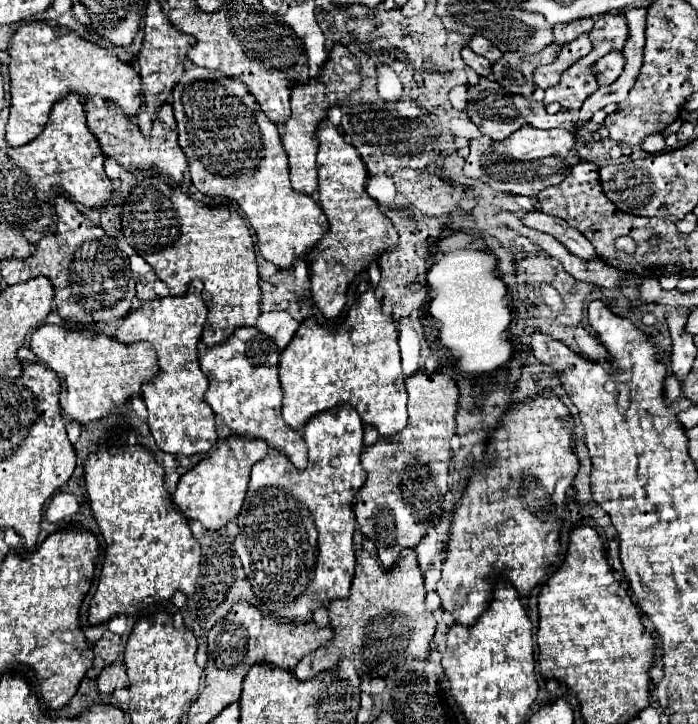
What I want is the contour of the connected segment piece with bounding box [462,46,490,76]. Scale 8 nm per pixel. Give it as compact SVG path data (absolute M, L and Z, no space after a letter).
M468 46L462 48L462 60L464 60L470 68L474 68L480 76L488 76L488 74L490 74L490 62L488 62L484 56L474 54Z

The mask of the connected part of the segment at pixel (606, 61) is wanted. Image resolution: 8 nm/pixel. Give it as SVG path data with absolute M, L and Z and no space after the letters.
M612 50L606 56L602 56L596 62L596 70L598 70L598 84L612 84L624 70L624 54L622 50Z

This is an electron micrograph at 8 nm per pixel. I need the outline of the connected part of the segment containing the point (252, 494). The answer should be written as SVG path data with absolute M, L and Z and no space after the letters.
M340 406L320 412L308 420L304 431L309 457L304 470L296 472L290 460L278 452L270 452L264 460L254 464L248 494L238 516L240 532L234 542L234 550L240 556L256 598L266 604L274 618L294 624L310 622L312 614L320 606L328 606L332 600L350 596L350 584L354 578L352 536L356 530L352 502L366 480L366 470L360 464L364 426L354 408Z

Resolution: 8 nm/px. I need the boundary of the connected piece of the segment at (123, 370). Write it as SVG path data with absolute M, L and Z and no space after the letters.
M46 324L46 326L40 326L32 334L30 348L36 354L38 362L52 368L60 376L60 380L62 380L62 392L60 392L62 414L66 420L78 422L80 426L92 426L92 424L100 422L102 418L110 416L114 408L122 408L132 396L140 396L142 388L146 384L154 384L154 380L158 376L156 352L152 350L152 346L148 342L136 342L136 344L126 346L126 344L116 342L116 338L108 338L104 334L94 336L94 334L84 334L80 330L64 330L60 326Z

